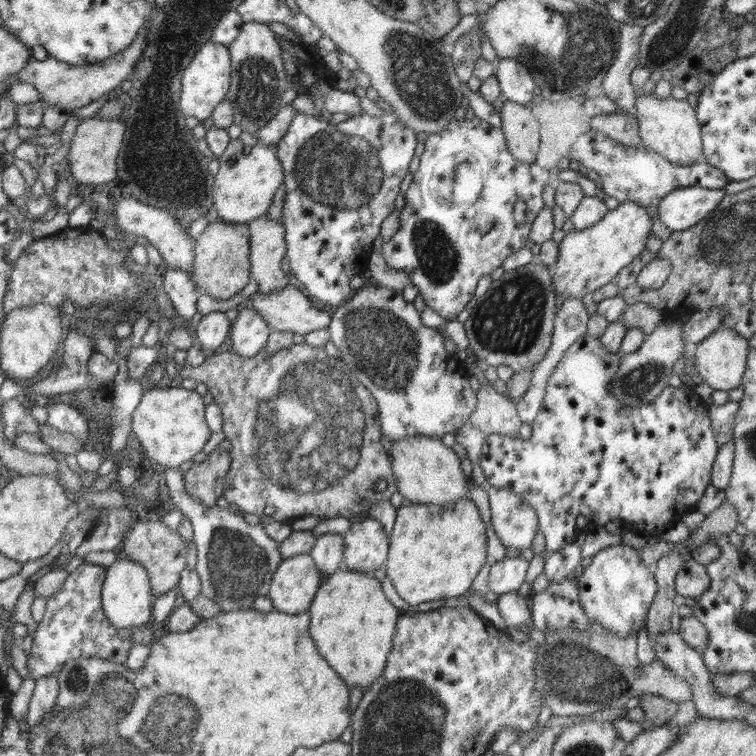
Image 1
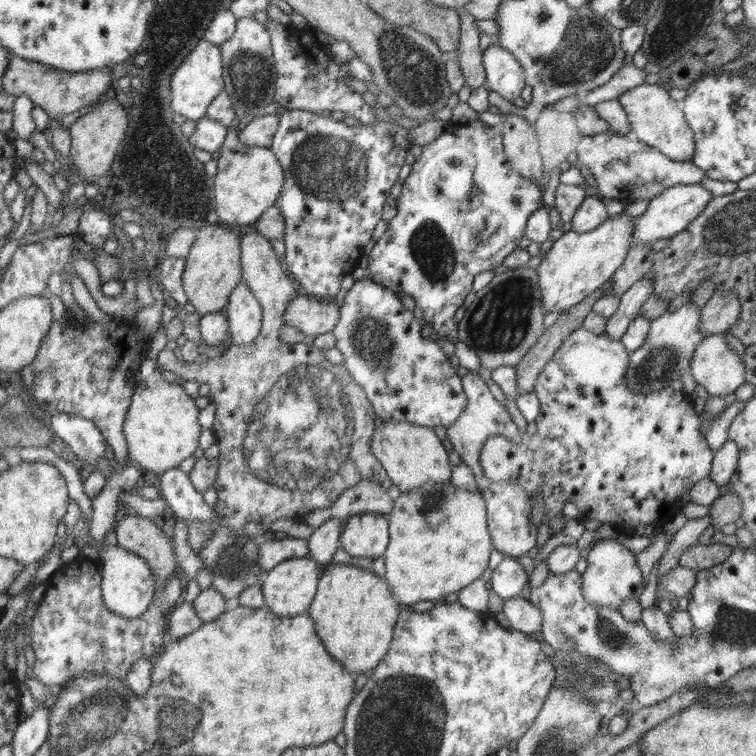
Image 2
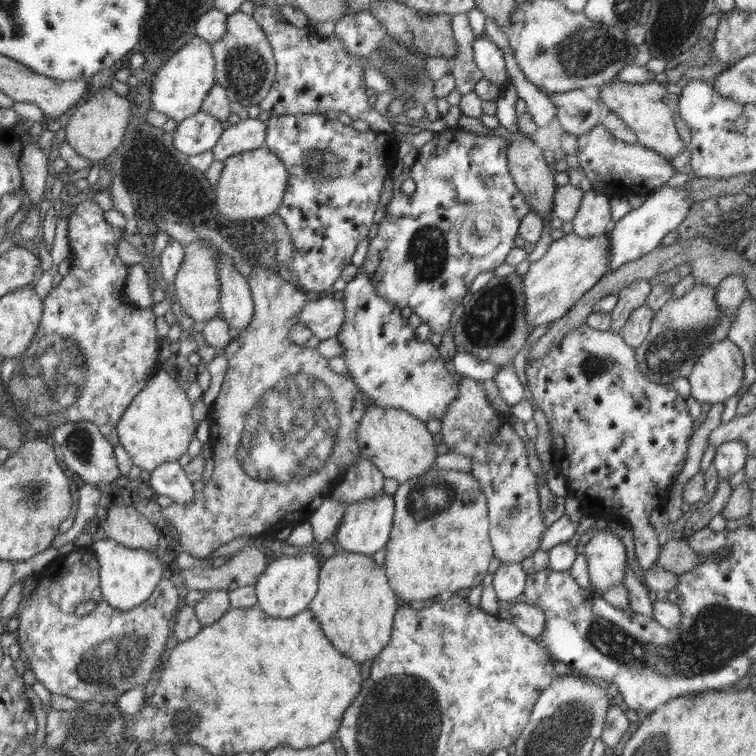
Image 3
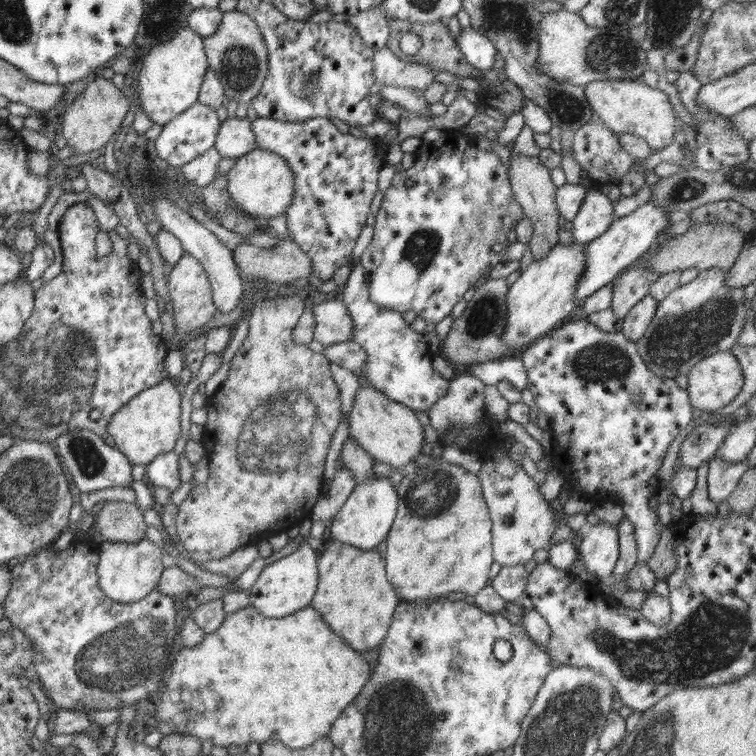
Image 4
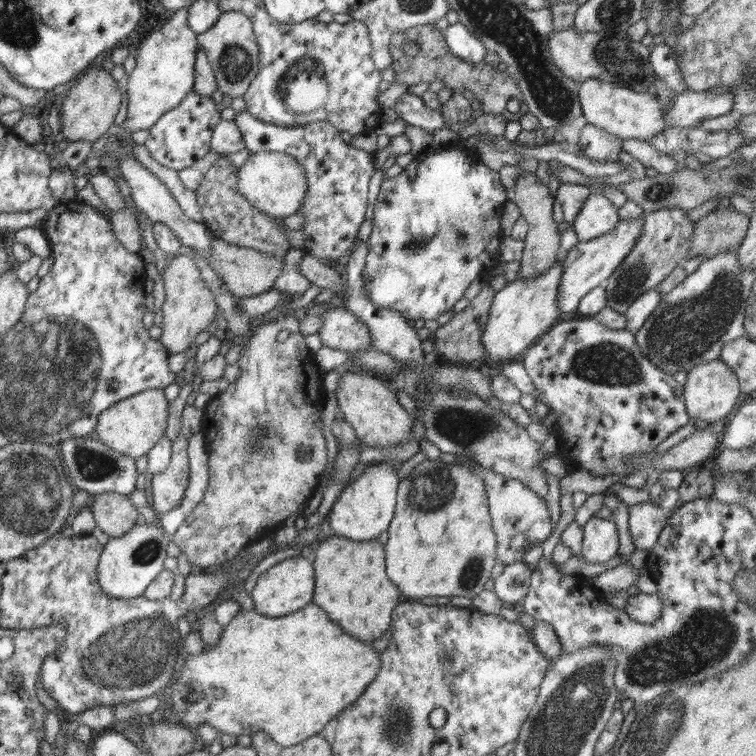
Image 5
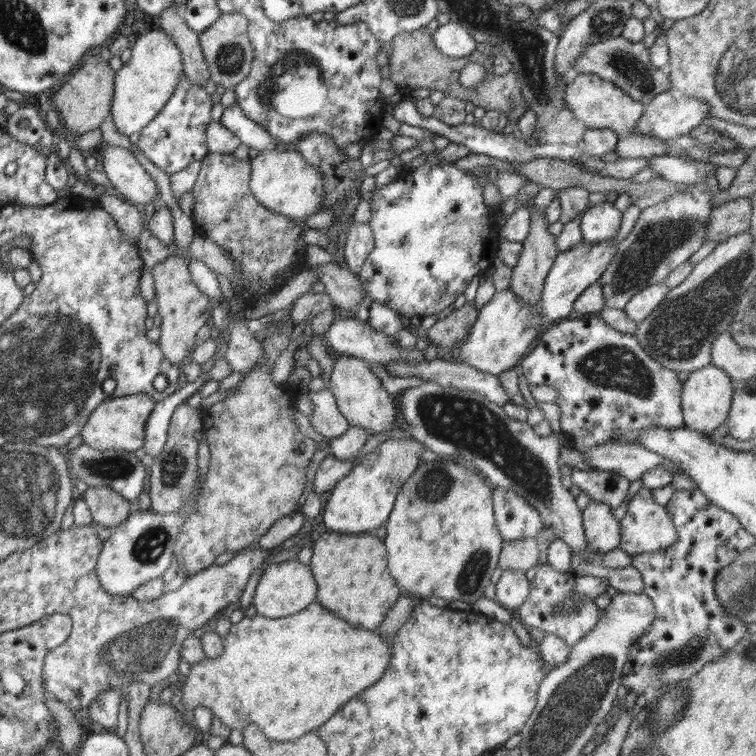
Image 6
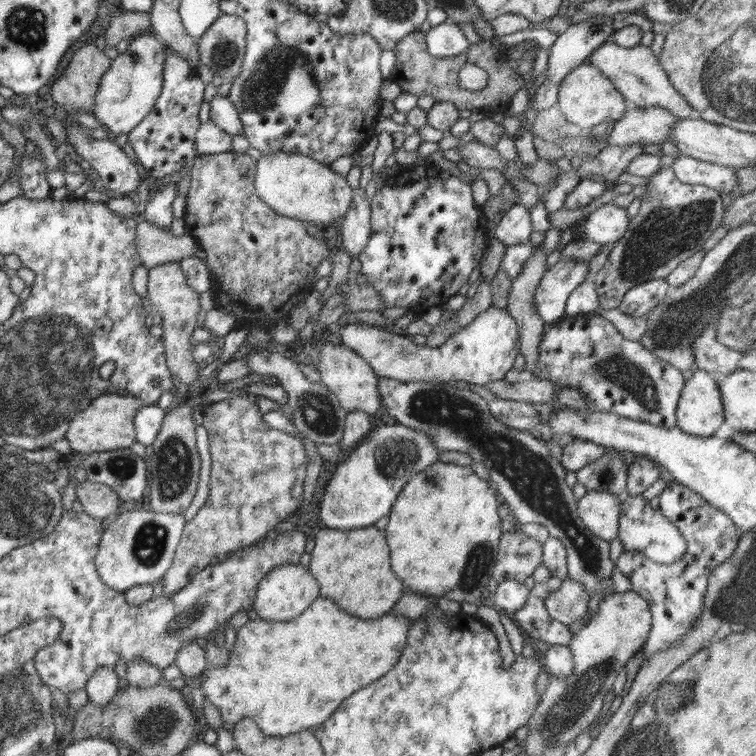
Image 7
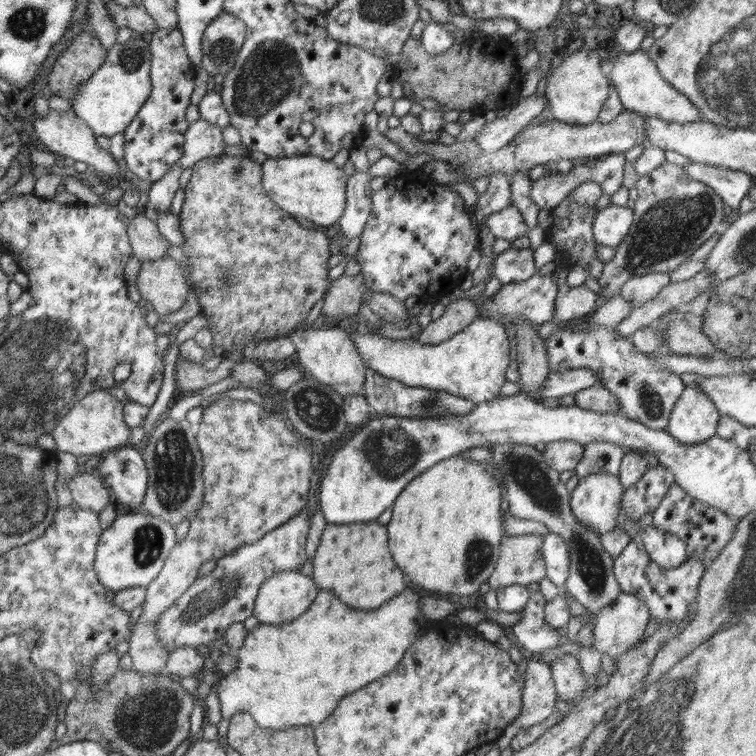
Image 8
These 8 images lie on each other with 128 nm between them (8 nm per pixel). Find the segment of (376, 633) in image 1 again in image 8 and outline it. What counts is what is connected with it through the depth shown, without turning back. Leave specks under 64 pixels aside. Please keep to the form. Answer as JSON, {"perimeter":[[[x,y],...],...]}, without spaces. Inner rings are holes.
{"perimeter":[[[377,520],[348,525],[327,523],[313,560],[313,580],[319,590],[334,592],[348,608],[370,610],[408,588],[410,584],[404,584],[404,576],[388,552],[386,536],[387,526]]]}

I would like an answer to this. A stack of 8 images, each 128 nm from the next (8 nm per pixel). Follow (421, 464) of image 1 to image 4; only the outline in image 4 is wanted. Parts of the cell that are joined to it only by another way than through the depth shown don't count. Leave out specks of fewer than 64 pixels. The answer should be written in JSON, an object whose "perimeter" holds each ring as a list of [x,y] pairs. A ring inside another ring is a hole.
{"perimeter":[[[361,379],[349,415],[349,436],[376,462],[392,466],[392,472],[403,475],[405,467],[420,454],[424,444],[423,426],[416,413],[396,400],[388,398]]]}

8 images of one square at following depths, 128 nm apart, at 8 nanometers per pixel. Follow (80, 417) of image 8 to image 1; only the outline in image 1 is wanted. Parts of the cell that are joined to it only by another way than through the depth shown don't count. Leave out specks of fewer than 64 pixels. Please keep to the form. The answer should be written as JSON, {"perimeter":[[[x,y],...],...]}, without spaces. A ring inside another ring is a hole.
{"perimeter":[[[145,385],[131,420],[131,432],[140,442],[145,458],[151,463],[161,464],[165,469],[176,468],[192,460],[202,450],[211,433],[204,419],[206,405],[202,398],[195,390],[183,387]]]}

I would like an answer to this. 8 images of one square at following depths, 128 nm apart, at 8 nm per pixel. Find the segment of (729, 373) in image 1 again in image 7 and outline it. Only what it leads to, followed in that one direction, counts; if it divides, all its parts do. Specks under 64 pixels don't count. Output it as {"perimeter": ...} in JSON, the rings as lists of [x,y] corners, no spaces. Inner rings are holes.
{"perimeter":[[[694,369],[692,378],[684,383],[677,404],[675,426],[692,436],[708,437],[716,433],[725,422],[722,395],[719,384],[710,377],[707,370]]]}

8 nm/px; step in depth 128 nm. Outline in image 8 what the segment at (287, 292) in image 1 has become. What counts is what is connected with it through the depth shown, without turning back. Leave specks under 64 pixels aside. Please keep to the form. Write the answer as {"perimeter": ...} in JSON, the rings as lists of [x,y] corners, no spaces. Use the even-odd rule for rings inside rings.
{"perimeter":[[[479,315],[466,329],[436,345],[420,344],[411,338],[398,341],[374,333],[363,336],[355,330],[349,337],[372,370],[406,386],[443,390],[480,404],[501,396],[500,388],[507,381],[505,372],[511,359],[506,328],[502,321],[487,316]]]}

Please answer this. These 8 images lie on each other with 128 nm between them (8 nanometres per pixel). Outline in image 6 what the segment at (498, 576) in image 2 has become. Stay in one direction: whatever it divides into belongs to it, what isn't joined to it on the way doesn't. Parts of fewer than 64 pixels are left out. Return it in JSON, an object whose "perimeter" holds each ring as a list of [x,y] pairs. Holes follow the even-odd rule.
{"perimeter":[[[504,571],[495,585],[495,602],[508,610],[517,610],[528,599],[530,583],[520,571]]]}

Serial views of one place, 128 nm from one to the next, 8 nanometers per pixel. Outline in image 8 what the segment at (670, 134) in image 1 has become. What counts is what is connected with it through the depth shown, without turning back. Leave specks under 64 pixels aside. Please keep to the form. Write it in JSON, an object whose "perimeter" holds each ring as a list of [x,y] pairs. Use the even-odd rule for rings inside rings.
{"perimeter":[[[579,46],[570,56],[562,58],[556,68],[545,71],[542,83],[546,86],[546,99],[556,121],[578,126],[588,125],[599,119],[611,85],[608,78],[602,75],[601,66],[602,60],[596,50]]]}

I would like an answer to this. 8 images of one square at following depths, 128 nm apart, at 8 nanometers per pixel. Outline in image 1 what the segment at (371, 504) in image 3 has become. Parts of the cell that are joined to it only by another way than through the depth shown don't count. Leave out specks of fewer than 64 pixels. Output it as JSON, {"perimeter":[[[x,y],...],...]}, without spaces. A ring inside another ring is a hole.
{"perimeter":[[[368,518],[352,523],[343,539],[343,567],[352,572],[371,575],[387,564],[389,538],[377,520]]]}

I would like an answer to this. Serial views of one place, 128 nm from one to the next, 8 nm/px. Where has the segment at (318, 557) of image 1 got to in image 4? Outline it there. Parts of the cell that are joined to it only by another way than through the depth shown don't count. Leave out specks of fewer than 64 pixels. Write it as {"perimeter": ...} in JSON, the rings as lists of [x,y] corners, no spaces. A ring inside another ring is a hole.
{"perimeter":[[[343,467],[337,470],[330,488],[321,495],[313,506],[312,521],[330,522],[336,516],[338,509],[342,508],[343,504],[348,500],[356,483],[349,468]]]}

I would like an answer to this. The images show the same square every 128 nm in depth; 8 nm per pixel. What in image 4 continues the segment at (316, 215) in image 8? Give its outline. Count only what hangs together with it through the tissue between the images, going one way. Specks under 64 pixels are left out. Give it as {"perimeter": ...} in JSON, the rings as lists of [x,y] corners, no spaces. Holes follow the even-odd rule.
{"perimeter":[[[257,146],[248,154],[236,158],[234,167],[225,177],[227,178],[226,190],[232,202],[262,221],[284,215],[292,203],[295,176],[285,158],[272,151],[262,150]]]}

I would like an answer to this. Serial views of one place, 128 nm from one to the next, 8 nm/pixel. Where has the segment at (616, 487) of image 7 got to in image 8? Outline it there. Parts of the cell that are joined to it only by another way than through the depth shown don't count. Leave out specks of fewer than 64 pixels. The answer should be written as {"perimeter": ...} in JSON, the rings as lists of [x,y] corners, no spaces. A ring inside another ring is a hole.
{"perimeter":[[[591,442],[583,445],[584,454],[576,465],[576,476],[581,479],[600,471],[618,476],[619,468],[626,452],[621,446],[609,442]]]}

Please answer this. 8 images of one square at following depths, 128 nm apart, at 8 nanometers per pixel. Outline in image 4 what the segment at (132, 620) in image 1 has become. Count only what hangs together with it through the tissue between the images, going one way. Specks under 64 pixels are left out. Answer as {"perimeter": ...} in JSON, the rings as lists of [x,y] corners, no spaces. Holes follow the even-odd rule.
{"perimeter":[[[147,538],[140,542],[112,542],[101,540],[96,543],[98,547],[99,564],[97,576],[102,593],[110,600],[121,604],[139,602],[150,592],[157,589],[165,568],[162,563],[161,546]]]}

